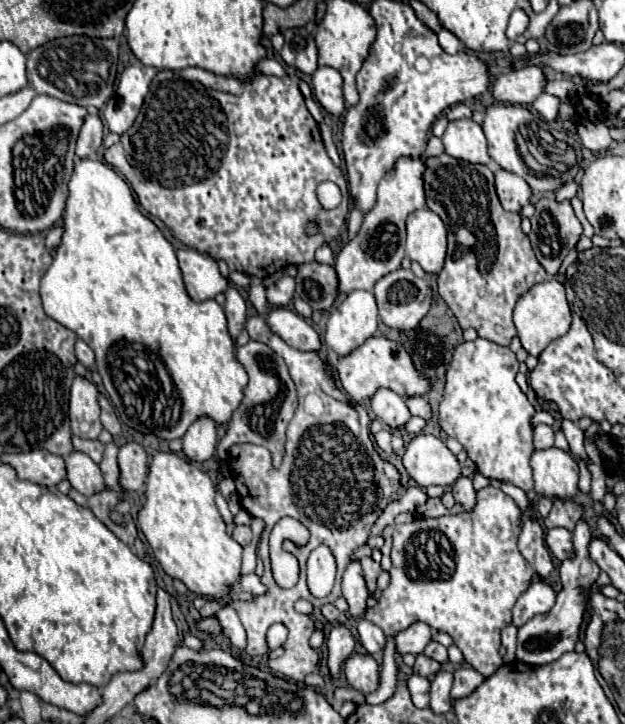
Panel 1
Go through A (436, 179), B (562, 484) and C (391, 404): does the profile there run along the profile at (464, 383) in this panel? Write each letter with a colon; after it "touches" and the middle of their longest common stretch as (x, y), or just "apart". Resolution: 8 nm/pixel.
A: touches (493, 342)
B: touches (532, 470)
C: apart

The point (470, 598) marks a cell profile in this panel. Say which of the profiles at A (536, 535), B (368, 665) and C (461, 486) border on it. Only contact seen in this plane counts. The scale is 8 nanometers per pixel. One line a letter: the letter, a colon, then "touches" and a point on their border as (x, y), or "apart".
A: touches (521, 553)
B: apart
C: touches (475, 503)

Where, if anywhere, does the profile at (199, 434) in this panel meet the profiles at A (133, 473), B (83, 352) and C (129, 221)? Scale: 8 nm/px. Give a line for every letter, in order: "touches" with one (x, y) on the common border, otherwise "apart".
A: apart
B: apart
C: touches (198, 418)

